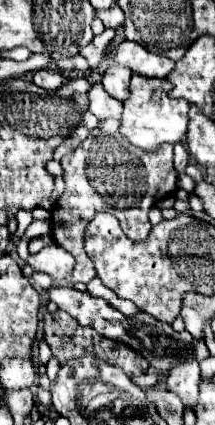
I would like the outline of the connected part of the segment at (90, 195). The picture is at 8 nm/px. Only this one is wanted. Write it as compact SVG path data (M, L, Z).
M110 119L100 121L90 137L86 137L86 141L74 149L74 153L66 155L60 165L64 167L66 191L52 211L52 237L76 259L68 283L88 283L96 275L94 263L86 255L84 245L80 245L84 241L88 223L98 211L108 211L120 221L124 233L132 241L144 241L152 229L148 213L160 199L158 183L178 183L178 173L172 165L172 147L164 145L158 153L142 153L142 149L134 149L134 145L120 135L118 121Z

